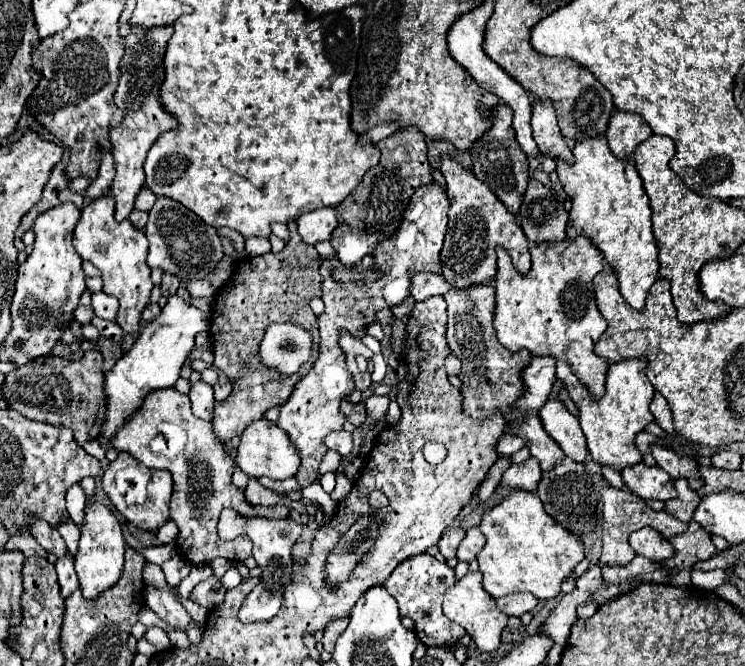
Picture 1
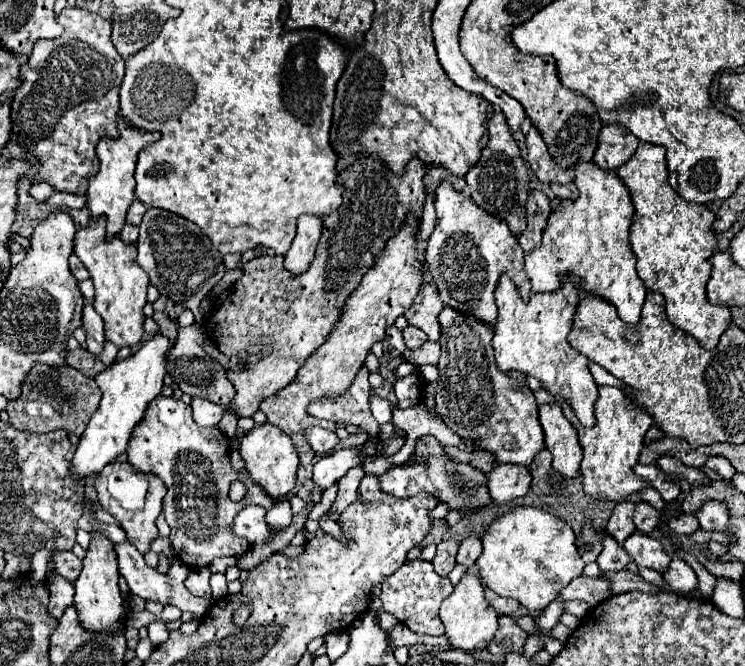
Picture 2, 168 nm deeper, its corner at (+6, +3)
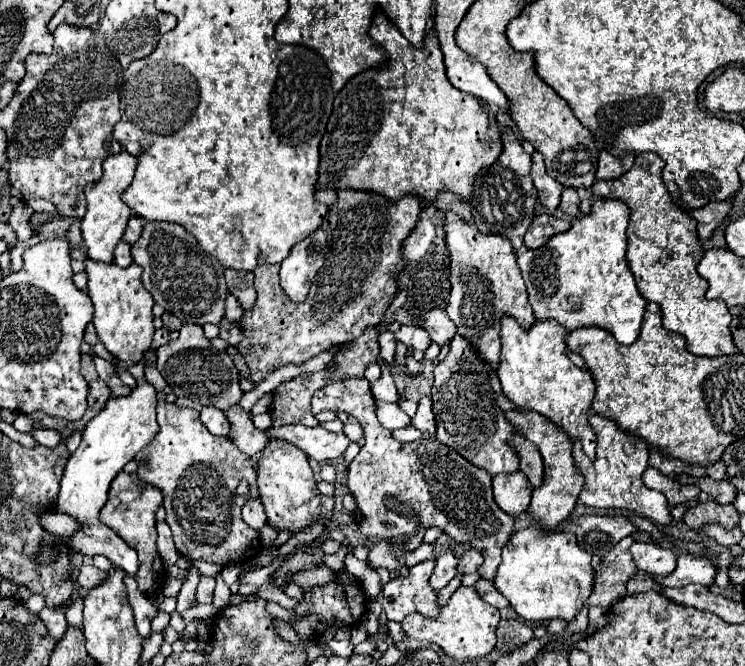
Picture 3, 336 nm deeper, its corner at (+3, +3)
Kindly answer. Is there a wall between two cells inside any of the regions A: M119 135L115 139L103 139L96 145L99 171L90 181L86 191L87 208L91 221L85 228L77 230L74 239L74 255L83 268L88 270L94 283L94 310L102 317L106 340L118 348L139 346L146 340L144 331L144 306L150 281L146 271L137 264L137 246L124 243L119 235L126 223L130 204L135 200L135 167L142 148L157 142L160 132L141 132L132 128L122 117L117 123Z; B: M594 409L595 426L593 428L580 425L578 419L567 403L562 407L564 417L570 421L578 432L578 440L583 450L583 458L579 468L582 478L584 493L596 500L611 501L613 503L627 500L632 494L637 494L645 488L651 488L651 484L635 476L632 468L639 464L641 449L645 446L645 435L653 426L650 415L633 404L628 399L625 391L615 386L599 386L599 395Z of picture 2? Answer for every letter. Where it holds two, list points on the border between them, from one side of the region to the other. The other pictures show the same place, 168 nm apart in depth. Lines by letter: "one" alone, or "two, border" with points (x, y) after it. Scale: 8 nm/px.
A: two, border (91, 221), (102, 216), (105, 220), (105, 236), (107, 238), (118, 236)
B: one

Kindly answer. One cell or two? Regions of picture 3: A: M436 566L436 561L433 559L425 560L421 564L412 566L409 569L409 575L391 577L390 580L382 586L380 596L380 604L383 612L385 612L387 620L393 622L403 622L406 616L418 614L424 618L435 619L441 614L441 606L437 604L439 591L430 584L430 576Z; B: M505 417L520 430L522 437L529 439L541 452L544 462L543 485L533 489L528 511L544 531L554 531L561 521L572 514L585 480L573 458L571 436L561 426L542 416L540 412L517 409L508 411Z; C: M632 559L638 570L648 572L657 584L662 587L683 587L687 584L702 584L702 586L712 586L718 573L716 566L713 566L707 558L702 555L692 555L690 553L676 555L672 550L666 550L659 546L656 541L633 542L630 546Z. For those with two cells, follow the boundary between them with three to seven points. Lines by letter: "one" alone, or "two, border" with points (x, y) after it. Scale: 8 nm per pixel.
A: one
B: one
C: two, border (678, 555), (676, 557), (676, 564), (669, 573), (665, 575), (651, 574), (649, 576)

